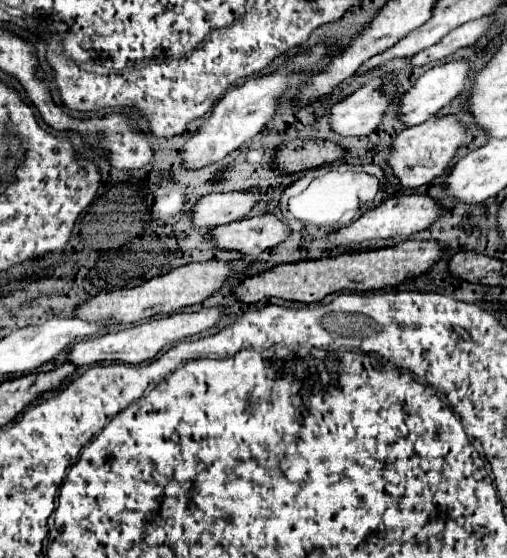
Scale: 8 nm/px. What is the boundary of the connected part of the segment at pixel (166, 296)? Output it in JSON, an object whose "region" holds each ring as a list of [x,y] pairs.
{"region":[[[205,261],[205,263],[189,263],[183,267],[177,267],[165,275],[159,275],[155,279],[149,279],[137,287],[131,289],[115,289],[115,291],[103,291],[81,305],[75,307],[75,317],[83,321],[99,321],[99,323],[139,323],[145,319],[151,319],[155,315],[171,315],[185,307],[191,307],[195,303],[201,303],[209,295],[213,295],[229,277],[231,271],[243,271],[249,263],[247,261]]]}

